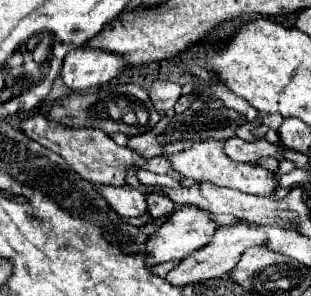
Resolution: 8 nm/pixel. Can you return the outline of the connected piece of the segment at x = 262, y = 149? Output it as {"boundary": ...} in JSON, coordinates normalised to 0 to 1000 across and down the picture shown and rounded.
{"boundary":[[[743,466],[717,493],[723,527],[736,527],[756,547],[826,547],[839,527],[884,527],[904,534],[904,500],[884,486],[865,486],[859,473],[820,473],[788,480],[775,466]]]}

